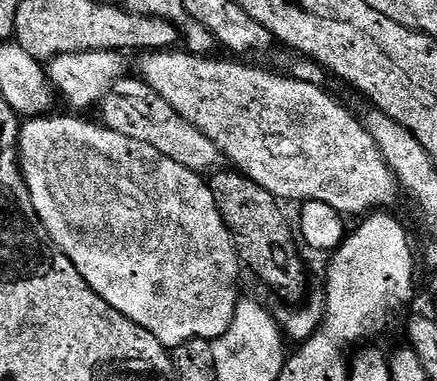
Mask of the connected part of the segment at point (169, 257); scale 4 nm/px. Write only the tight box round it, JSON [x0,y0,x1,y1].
[18,115,242,350]

